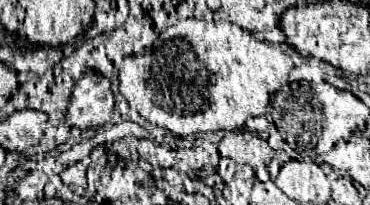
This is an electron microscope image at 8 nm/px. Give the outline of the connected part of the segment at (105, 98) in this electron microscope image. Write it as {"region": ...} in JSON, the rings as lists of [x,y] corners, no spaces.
{"region":[[[86,75],[74,87],[72,101],[68,107],[66,125],[80,131],[106,127],[114,123],[118,111],[114,109],[114,95],[110,91],[110,81],[96,75]]]}

